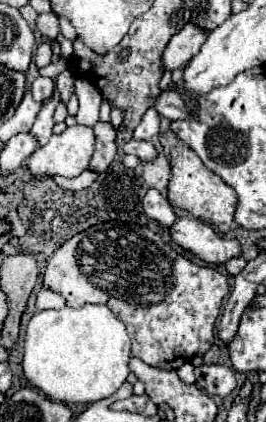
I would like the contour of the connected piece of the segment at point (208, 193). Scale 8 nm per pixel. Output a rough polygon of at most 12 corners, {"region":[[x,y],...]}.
{"region":[[174,131],[168,201],[228,233],[236,191]]}

